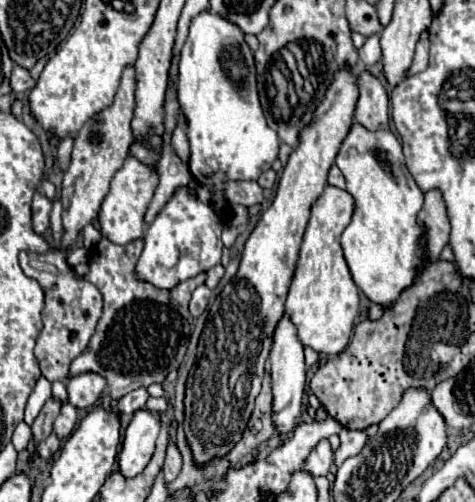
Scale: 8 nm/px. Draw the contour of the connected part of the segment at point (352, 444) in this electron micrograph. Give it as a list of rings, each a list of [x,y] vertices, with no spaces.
[[[343,429],[343,431],[339,433],[339,437],[341,437],[341,445],[339,445],[339,449],[335,451],[335,465],[337,465],[337,467],[339,467],[345,459],[357,455],[357,453],[363,449],[363,445],[367,443],[367,433],[365,433],[365,431]]]

